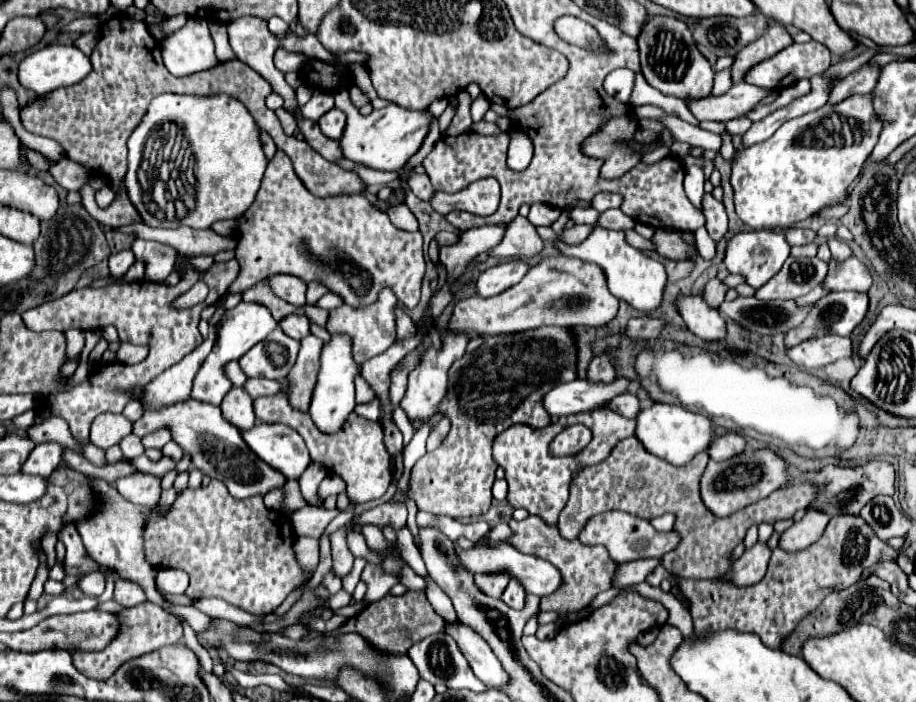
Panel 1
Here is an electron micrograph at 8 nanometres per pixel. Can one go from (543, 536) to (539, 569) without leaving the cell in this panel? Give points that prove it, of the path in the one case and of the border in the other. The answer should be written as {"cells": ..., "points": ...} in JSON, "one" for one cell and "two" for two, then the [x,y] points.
{"cells":"two","points":[[524,554],[529,554],[532,556],[537,556],[538,558],[542,558]]}

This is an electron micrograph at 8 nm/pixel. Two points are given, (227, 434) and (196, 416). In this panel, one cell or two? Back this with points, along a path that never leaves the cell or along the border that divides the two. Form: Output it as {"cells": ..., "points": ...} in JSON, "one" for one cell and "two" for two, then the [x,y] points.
{"cells":"one","points":[[211,424]]}

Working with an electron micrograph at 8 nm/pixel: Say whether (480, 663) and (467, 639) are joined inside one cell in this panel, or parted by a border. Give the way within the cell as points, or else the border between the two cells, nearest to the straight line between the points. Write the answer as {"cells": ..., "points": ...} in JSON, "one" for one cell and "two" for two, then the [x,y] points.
{"cells":"one","points":[[474,651]]}

